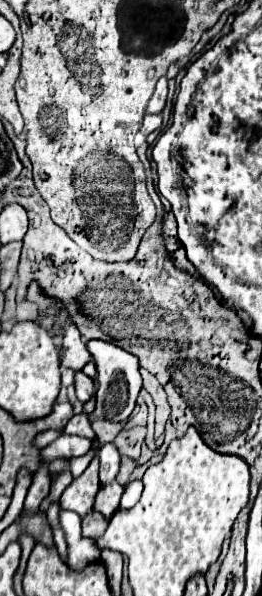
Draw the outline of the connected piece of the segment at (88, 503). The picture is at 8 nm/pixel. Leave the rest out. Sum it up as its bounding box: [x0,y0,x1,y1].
[61,457,99,517]

